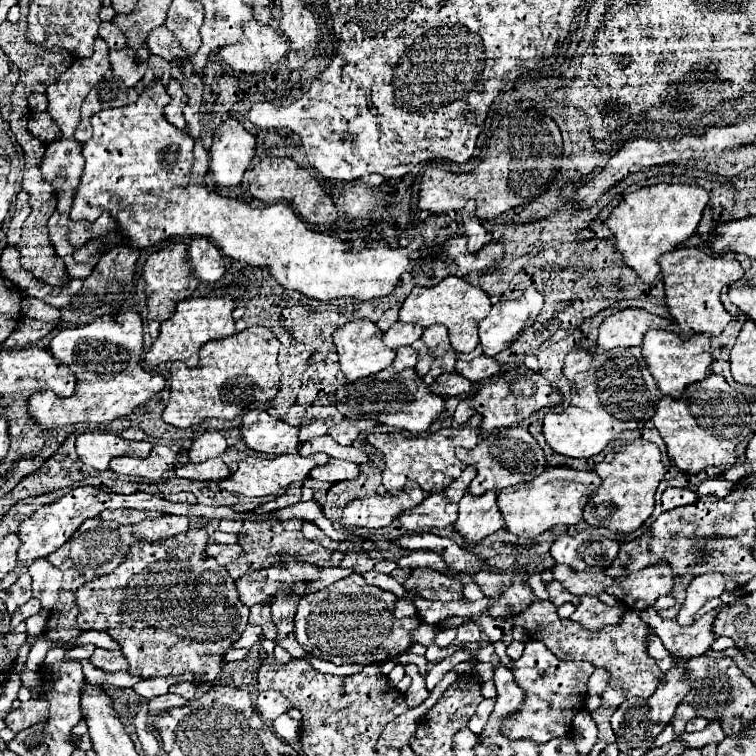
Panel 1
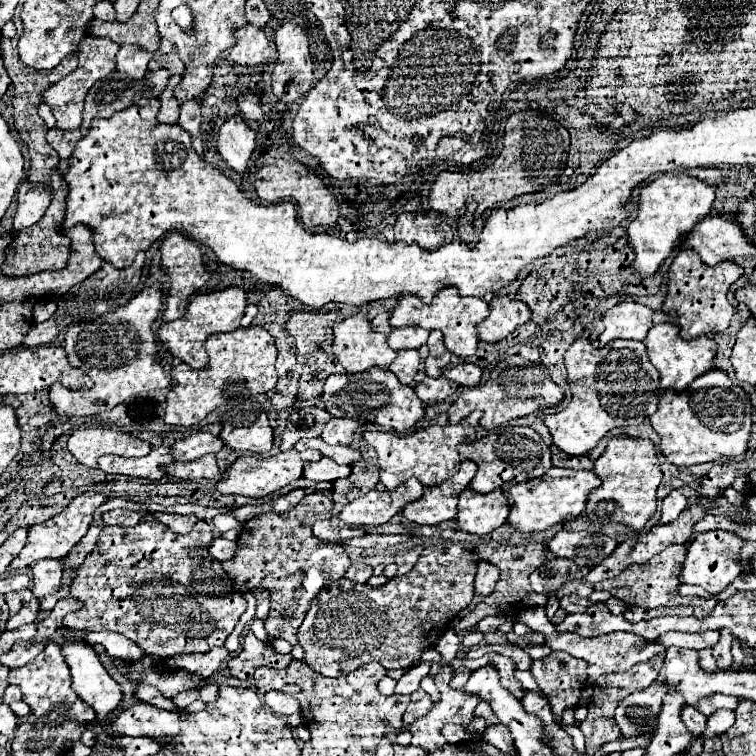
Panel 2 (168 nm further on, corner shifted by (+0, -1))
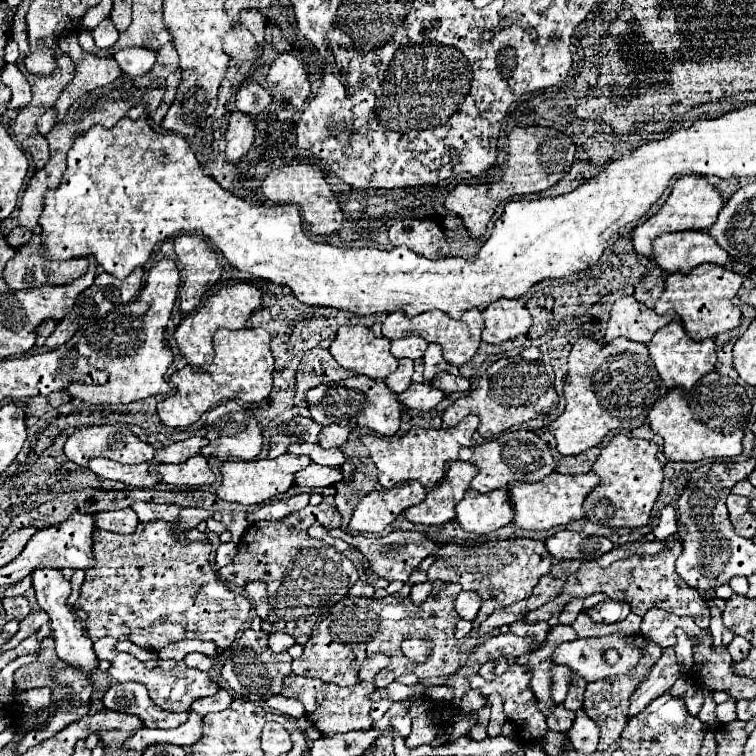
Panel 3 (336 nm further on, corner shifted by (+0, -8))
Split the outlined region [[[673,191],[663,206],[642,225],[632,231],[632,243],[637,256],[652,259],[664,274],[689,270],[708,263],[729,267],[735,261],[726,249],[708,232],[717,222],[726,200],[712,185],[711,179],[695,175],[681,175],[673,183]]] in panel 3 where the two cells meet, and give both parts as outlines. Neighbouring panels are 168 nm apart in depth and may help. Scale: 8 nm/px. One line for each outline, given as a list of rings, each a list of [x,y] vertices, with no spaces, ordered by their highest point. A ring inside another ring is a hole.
[[[681,175],[673,183],[673,191],[667,197],[663,206],[642,225],[632,231],[632,243],[637,256],[640,258],[654,258],[653,243],[663,233],[685,230],[709,230],[717,222],[719,212],[725,206],[726,200],[712,185],[711,179],[695,175]]]
[[[685,230],[670,233],[663,233],[654,240],[654,258],[652,261],[664,270],[664,274],[675,273],[676,271],[686,273],[689,270],[708,263],[712,265],[720,265],[729,267],[735,261],[734,258],[727,253],[726,249],[715,241],[714,237],[708,230]]]

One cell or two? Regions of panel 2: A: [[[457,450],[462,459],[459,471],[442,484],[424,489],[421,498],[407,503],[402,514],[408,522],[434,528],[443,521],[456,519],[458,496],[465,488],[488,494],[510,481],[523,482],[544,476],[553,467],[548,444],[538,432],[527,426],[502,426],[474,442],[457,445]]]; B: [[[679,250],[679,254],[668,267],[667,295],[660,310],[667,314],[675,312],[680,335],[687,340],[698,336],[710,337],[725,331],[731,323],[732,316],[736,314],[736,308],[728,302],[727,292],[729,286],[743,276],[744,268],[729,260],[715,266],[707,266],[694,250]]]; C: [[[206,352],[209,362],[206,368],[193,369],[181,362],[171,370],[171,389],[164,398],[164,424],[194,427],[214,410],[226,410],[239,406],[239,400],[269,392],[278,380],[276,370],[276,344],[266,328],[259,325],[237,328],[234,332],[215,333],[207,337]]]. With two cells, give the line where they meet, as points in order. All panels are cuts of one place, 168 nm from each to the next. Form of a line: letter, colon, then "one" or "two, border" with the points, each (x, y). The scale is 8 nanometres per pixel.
A: two, border (462, 460), (464, 458), (470, 459), (477, 467), (470, 480), (470, 486)
B: one
C: one

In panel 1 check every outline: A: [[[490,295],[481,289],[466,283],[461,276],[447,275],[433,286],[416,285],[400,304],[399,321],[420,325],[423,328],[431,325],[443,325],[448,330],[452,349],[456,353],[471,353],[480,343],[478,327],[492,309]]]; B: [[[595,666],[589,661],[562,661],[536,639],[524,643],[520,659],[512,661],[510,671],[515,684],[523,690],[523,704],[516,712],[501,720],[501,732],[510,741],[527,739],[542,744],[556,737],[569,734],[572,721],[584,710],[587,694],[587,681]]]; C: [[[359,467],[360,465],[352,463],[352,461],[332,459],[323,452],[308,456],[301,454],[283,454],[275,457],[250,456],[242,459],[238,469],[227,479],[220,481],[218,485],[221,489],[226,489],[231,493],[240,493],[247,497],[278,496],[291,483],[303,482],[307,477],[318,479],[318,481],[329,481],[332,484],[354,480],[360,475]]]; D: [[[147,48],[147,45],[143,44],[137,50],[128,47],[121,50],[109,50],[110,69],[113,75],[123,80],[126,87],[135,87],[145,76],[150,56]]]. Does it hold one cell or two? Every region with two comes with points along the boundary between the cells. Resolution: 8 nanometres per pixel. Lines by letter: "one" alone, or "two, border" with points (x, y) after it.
A: one
B: one
C: two, border (330, 458), (325, 464), (315, 466), (308, 473), (309, 476)
D: one

